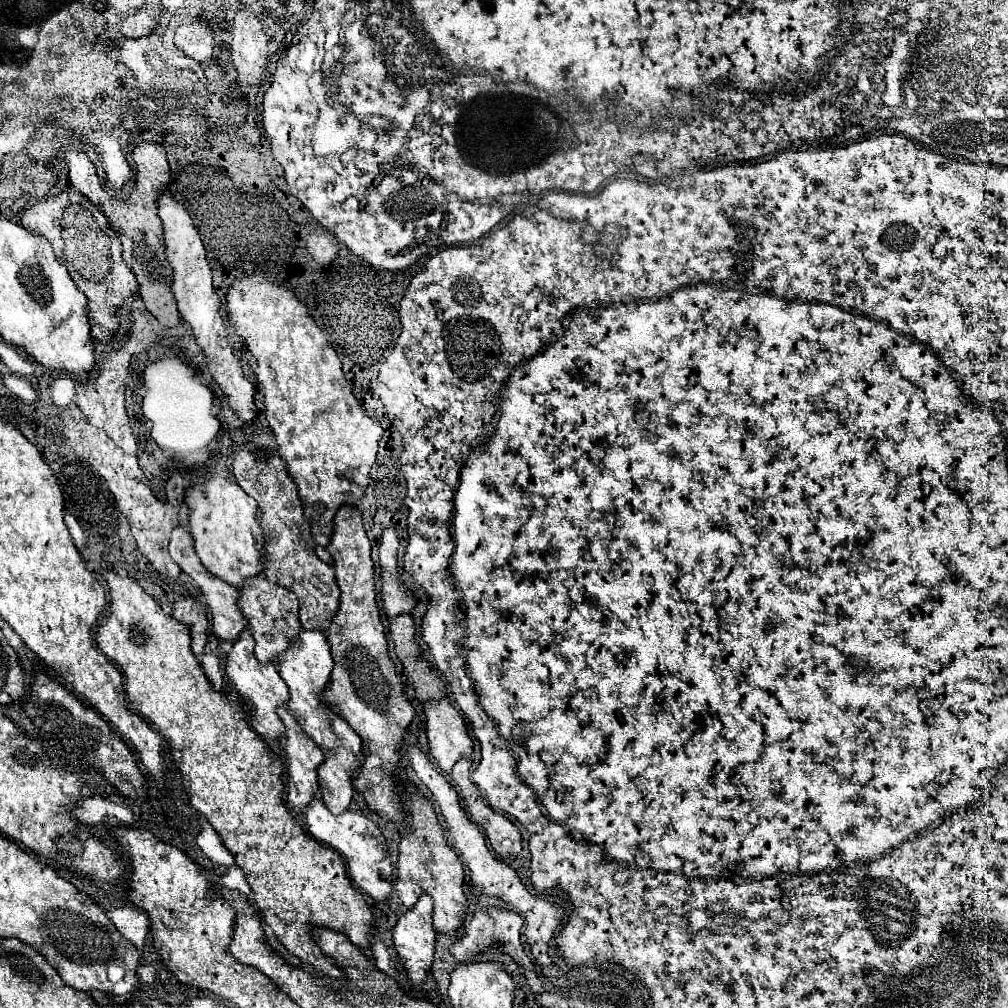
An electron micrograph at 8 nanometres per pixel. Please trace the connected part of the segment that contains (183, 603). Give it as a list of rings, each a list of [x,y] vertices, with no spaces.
[[[184,598],[184,600],[174,602],[172,616],[190,628],[192,650],[194,650],[194,654],[202,654],[202,650],[206,646],[206,630],[208,630],[208,616],[206,616],[204,608],[196,600]]]

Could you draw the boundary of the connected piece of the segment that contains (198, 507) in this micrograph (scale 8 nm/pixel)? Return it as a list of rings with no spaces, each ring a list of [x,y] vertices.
[[[210,476],[202,486],[190,486],[186,488],[186,506],[190,510],[190,534],[194,538],[194,550],[200,558],[200,562],[206,566],[208,572],[222,578],[224,582],[240,588],[242,582],[254,574],[262,572],[260,556],[264,554],[264,536],[262,528],[256,522],[256,502],[232,480],[222,476]]]

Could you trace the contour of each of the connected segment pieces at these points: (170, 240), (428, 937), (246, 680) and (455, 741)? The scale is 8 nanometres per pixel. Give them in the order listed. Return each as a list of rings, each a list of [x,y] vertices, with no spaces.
[[[162,190],[158,196],[158,216],[164,222],[164,246],[166,246],[166,258],[174,270],[174,280],[172,280],[172,292],[178,302],[178,312],[180,316],[192,326],[196,342],[202,346],[206,354],[208,368],[226,394],[230,406],[236,410],[236,414],[244,422],[252,422],[256,416],[254,408],[254,384],[246,378],[242,362],[236,358],[232,342],[228,338],[228,324],[220,314],[220,298],[214,292],[212,286],[212,270],[204,262],[204,244],[194,228],[192,218],[188,212],[174,200],[174,196],[168,190]]]
[[[426,892],[418,898],[418,902],[412,908],[402,912],[402,916],[398,918],[398,922],[394,926],[392,936],[394,936],[394,948],[400,956],[400,960],[404,962],[404,968],[406,968],[410,980],[414,984],[420,984],[432,964],[434,938],[436,938],[436,930],[432,926],[432,898]]]
[[[244,630],[240,634],[240,638],[236,640],[236,644],[232,646],[228,658],[226,658],[226,676],[230,680],[230,684],[234,686],[234,690],[252,706],[252,714],[250,714],[250,722],[252,728],[262,736],[262,738],[278,738],[282,736],[284,728],[282,728],[282,720],[276,714],[276,708],[286,704],[286,682],[278,676],[278,670],[274,664],[260,664],[254,656],[254,638],[248,630]]]
[[[448,698],[424,702],[426,736],[430,742],[430,754],[438,766],[450,774],[452,766],[464,756],[472,756],[472,738],[460,712]]]

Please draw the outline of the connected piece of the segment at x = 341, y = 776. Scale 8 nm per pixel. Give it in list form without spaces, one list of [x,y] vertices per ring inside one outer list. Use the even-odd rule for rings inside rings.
[[[330,712],[328,716],[332,720],[332,730],[338,736],[338,748],[332,754],[328,754],[324,758],[324,762],[318,766],[318,796],[332,814],[340,814],[342,810],[348,808],[348,804],[352,800],[352,792],[354,792],[352,776],[354,776],[356,768],[362,764],[362,742],[358,738],[358,734],[354,734],[354,730],[346,724],[346,720],[342,720],[334,712]]]

